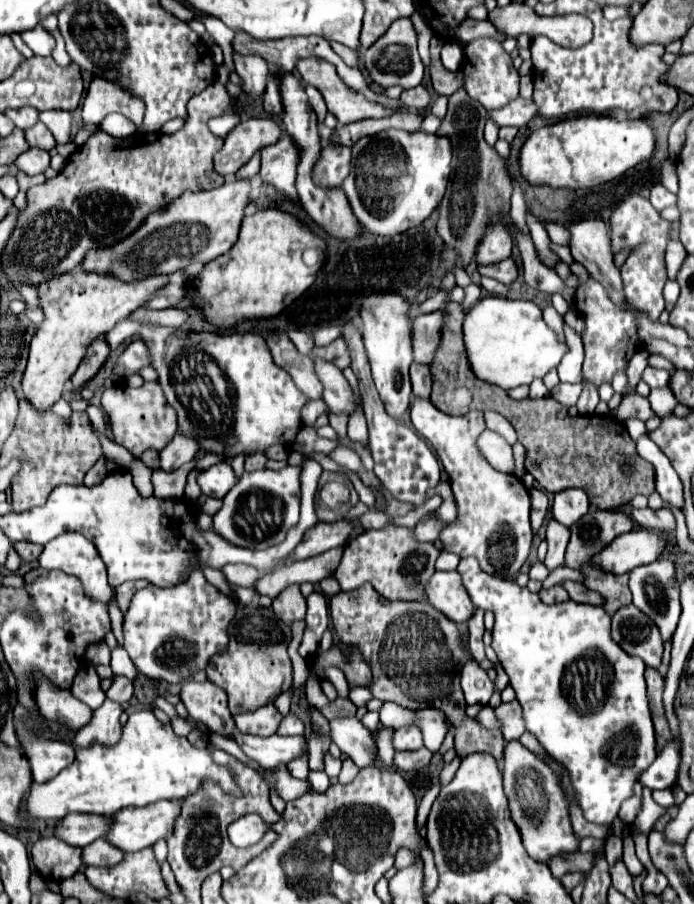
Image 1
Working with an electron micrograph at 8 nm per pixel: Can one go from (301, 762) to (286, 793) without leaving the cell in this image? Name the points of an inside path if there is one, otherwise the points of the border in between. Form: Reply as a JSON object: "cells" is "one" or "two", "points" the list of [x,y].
{"cells":"two","points":[[286,765],[287,769],[289,770],[289,773],[293,777],[300,779],[301,781],[308,780]]}

